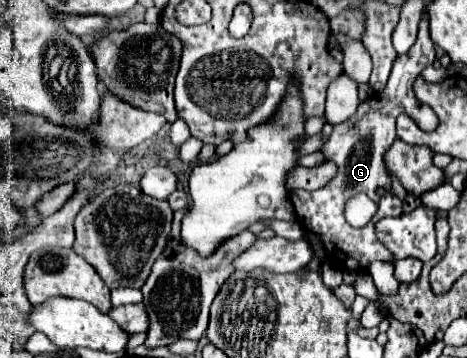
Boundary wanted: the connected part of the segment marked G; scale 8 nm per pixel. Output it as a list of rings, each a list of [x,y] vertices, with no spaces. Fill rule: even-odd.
[[[424,16],[420,22],[420,32],[416,44],[404,54],[394,60],[394,68],[388,80],[388,86],[384,88],[382,94],[372,96],[364,102],[360,102],[356,114],[342,122],[336,124],[328,142],[320,148],[324,158],[328,162],[334,162],[338,166],[336,176],[322,188],[310,192],[310,190],[292,190],[290,200],[296,208],[296,214],[306,230],[312,230],[324,244],[328,260],[338,264],[342,270],[358,272],[362,266],[362,272],[368,270],[370,262],[374,260],[384,260],[384,262],[394,262],[392,252],[376,238],[376,222],[386,218],[386,216],[400,216],[402,214],[402,200],[396,198],[390,190],[390,174],[384,164],[384,154],[390,148],[390,144],[396,140],[396,118],[406,112],[412,118],[420,118],[419,128],[430,132],[438,126],[436,114],[428,106],[420,106],[420,102],[414,96],[412,84],[416,76],[434,62],[434,44],[428,34],[428,18]],[[356,194],[366,194],[366,196],[376,196],[378,202],[378,212],[366,224],[366,228],[352,228],[346,218],[344,218],[344,206],[350,196]]]

